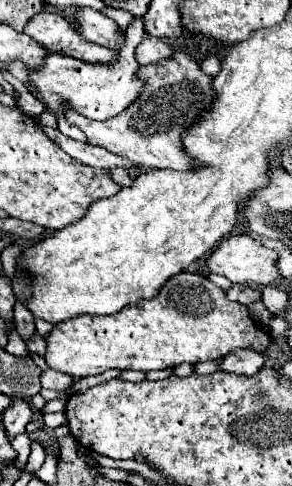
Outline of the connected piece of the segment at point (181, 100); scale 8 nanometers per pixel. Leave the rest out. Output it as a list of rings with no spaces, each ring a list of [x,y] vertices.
[[[176,51],[168,59],[160,59],[154,65],[144,65],[138,69],[138,77],[142,77],[142,95],[126,107],[126,111],[118,113],[114,119],[94,121],[76,113],[74,109],[66,111],[68,123],[76,125],[84,131],[86,141],[90,145],[98,145],[108,149],[114,155],[128,157],[130,161],[142,165],[144,169],[196,169],[202,167],[190,155],[184,155],[182,135],[206,113],[214,103],[212,77],[206,75],[196,59],[188,53]]]

